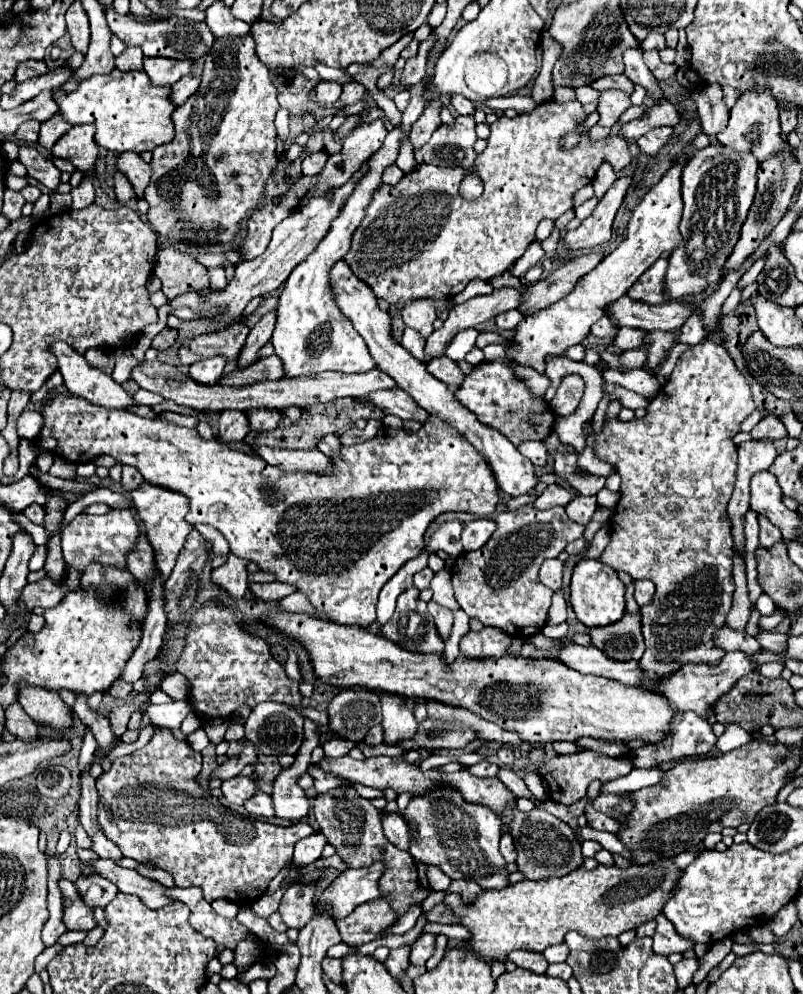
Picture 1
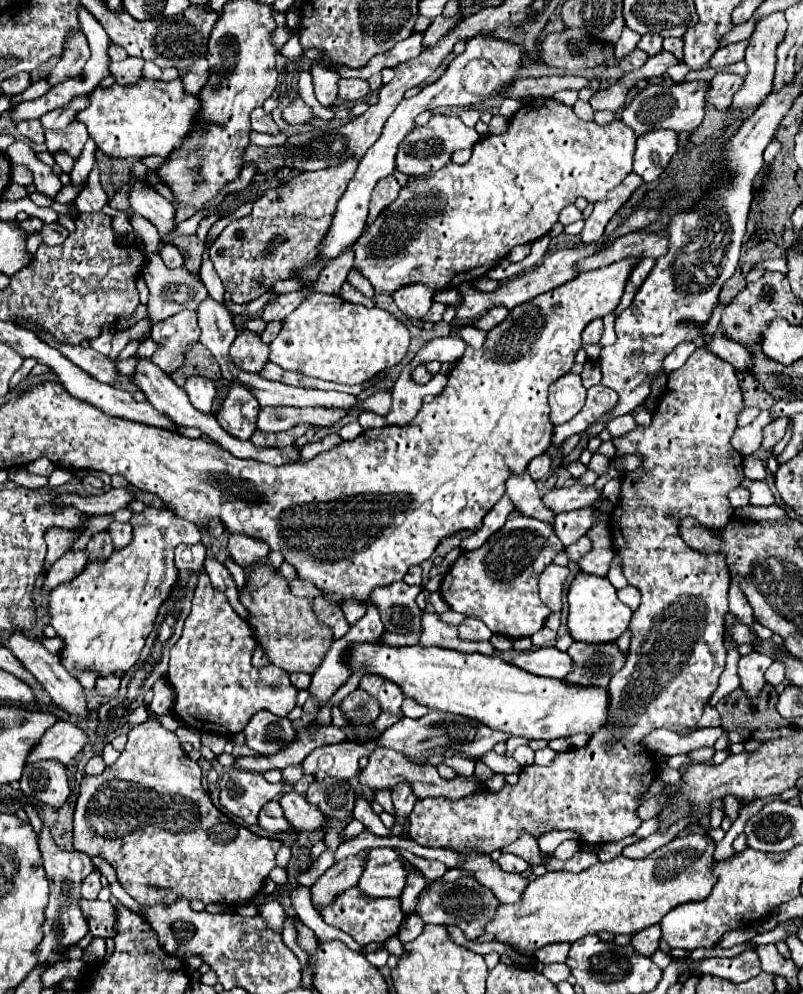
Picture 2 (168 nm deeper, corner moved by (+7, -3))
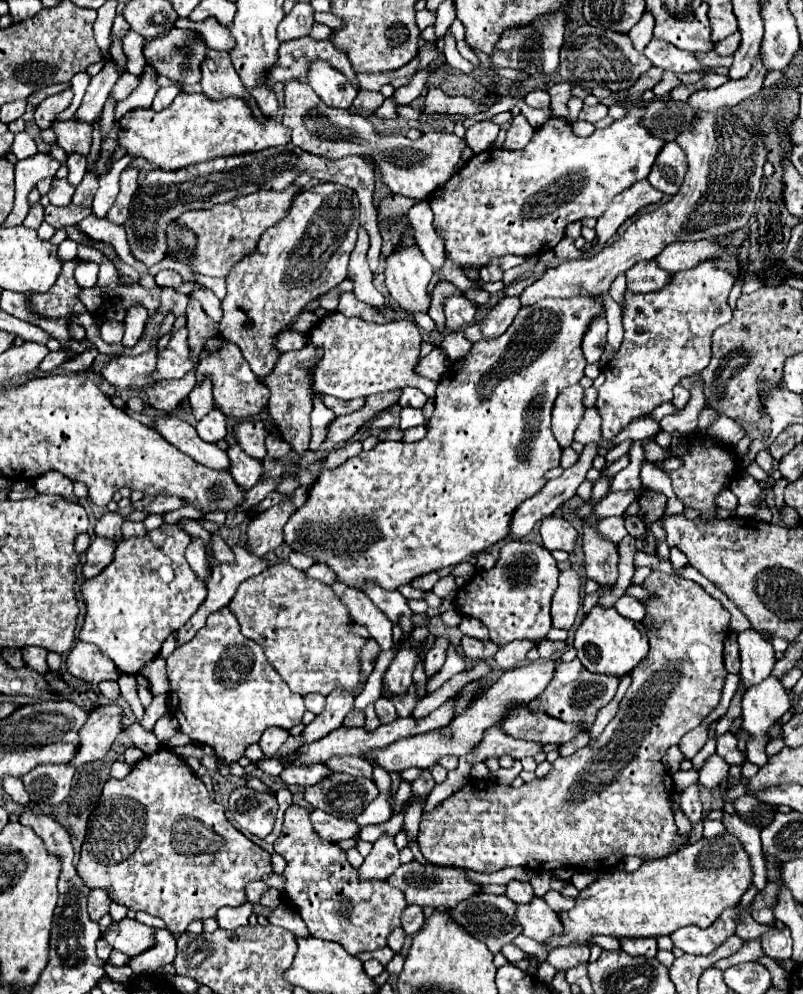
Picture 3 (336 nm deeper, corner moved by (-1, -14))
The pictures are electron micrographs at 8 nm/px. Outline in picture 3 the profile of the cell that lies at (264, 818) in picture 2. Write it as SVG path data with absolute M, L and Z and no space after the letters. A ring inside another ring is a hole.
M292 804L286 810L284 826L274 842L274 850L288 862L284 870L286 886L282 896L286 902L290 898L290 906L302 916L312 936L334 940L354 956L358 952L384 948L390 932L402 926L400 916L406 908L404 894L398 888L392 888L386 880L358 880L356 868L346 860L346 852L316 836L306 808Z

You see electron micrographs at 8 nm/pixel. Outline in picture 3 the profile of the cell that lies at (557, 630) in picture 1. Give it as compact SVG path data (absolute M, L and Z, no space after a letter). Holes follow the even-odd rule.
M544 640L538 644L538 652L542 658L554 658L556 654L560 654L564 650L564 642L552 642L552 640Z

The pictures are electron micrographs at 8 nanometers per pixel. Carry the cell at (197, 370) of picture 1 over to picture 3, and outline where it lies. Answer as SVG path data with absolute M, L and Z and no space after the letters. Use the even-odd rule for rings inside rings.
M214 406L202 420L198 420L196 432L206 442L218 442L218 440L222 440L226 436L226 418L224 418L224 414Z

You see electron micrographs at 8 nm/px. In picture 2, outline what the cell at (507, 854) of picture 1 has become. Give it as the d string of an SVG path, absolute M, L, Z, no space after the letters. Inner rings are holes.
M502 853L500 859L498 859L498 865L500 869L504 869L506 873L522 873L528 869L528 863L512 853Z

